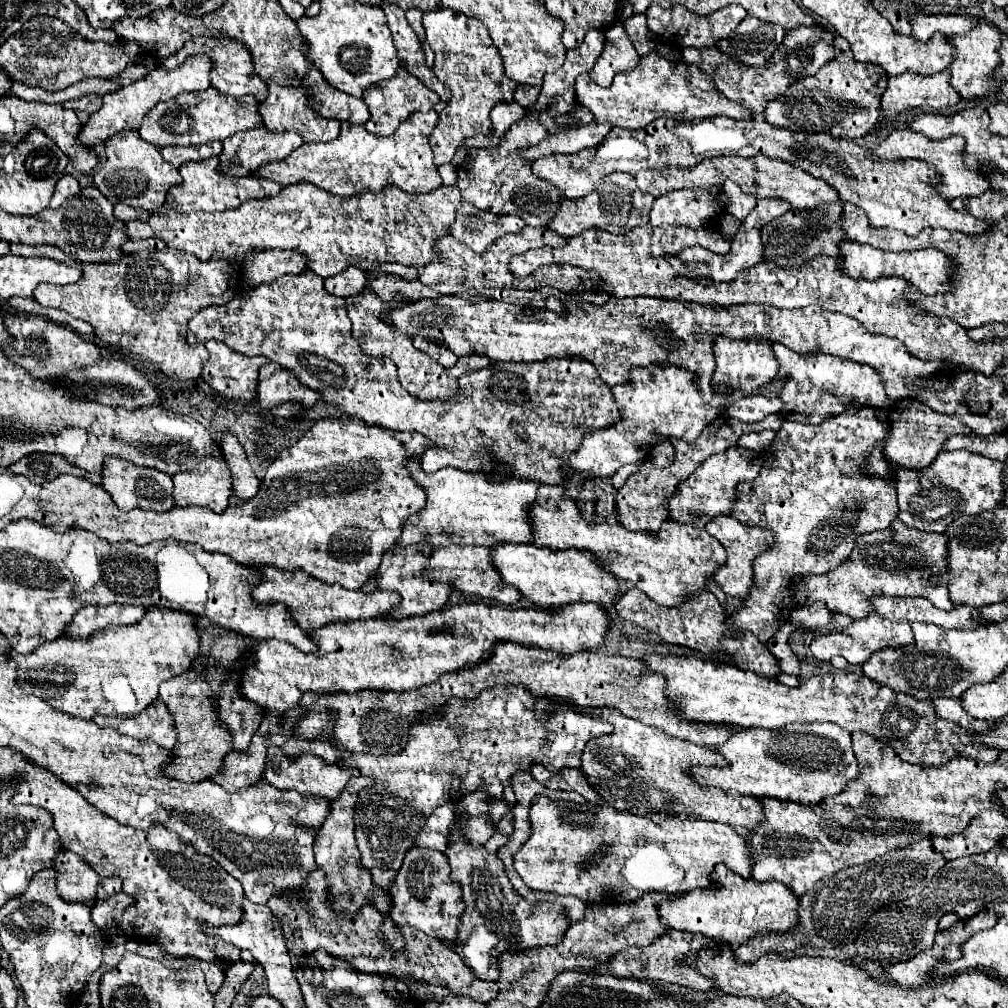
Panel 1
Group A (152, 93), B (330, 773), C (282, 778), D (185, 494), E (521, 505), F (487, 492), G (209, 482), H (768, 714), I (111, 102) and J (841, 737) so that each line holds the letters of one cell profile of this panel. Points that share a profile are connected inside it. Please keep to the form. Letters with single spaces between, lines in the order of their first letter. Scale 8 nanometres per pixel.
A I
B C
D G
E F
H
J

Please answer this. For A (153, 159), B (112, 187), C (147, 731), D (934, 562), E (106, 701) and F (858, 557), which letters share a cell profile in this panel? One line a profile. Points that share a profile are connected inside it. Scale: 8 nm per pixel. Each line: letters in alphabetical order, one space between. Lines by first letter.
A B
C
D F
E

